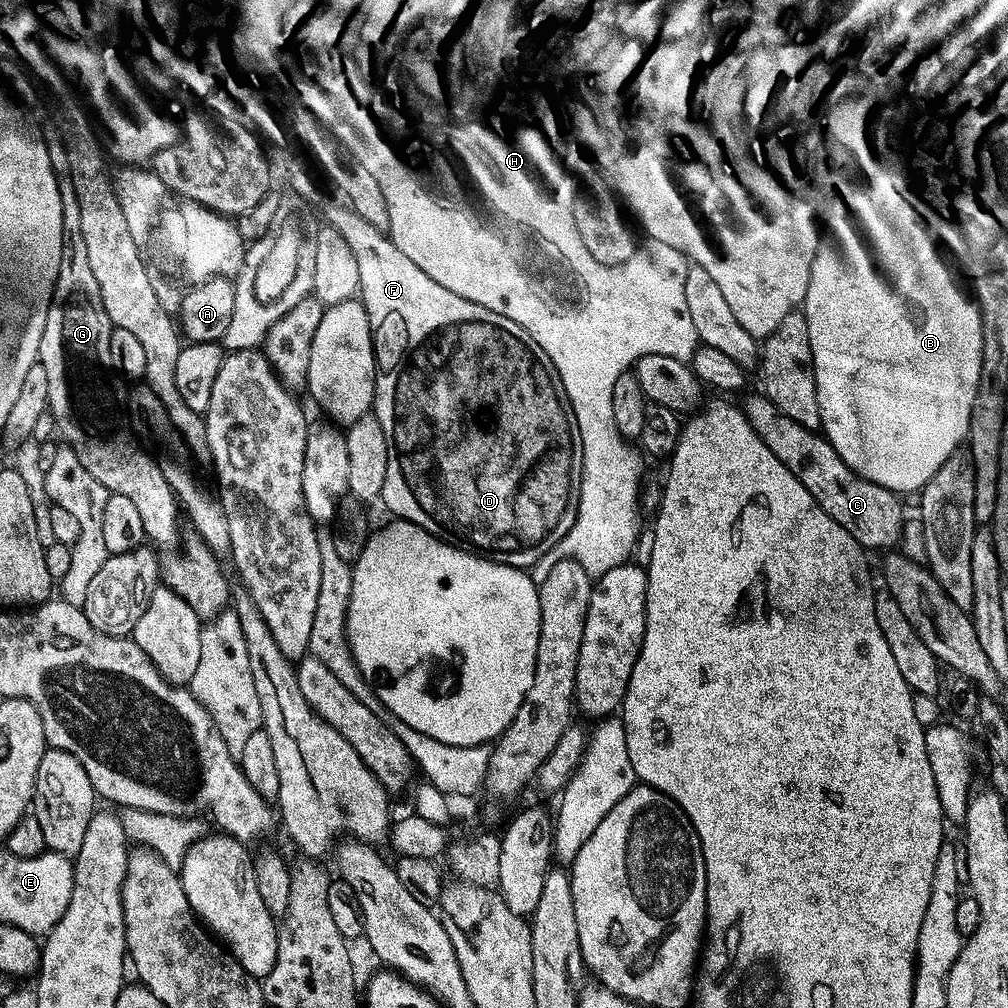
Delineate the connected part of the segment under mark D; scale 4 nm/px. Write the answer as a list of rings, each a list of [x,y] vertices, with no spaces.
[[[438,282],[430,284],[426,294],[412,306],[412,316],[392,316],[390,320],[372,327],[372,339],[376,346],[377,371],[374,415],[378,422],[382,422],[382,430],[386,430],[390,450],[382,504],[396,515],[393,517],[417,524],[436,539],[451,542],[465,552],[511,568],[535,568],[543,556],[549,555],[553,547],[561,544],[570,530],[574,530],[574,522],[578,522],[584,477],[584,451],[578,418],[574,418],[566,386],[562,386],[562,378],[554,362],[550,362],[546,350],[542,350],[542,346],[538,346],[538,342],[534,342],[534,338],[530,338],[530,334],[526,334],[518,322],[510,322],[510,318],[502,318],[502,314],[494,314],[494,310],[486,310],[486,306],[470,302],[446,290],[446,286]]]

